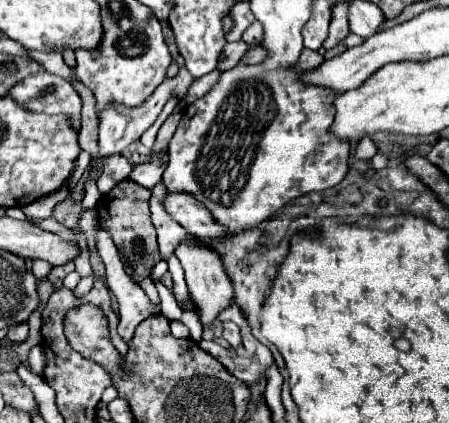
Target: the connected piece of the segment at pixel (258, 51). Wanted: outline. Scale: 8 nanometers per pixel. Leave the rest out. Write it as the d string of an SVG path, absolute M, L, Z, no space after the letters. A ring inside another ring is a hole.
M254 46L246 50L246 54L242 56L242 64L258 64L264 58L266 58L266 50L262 46Z

